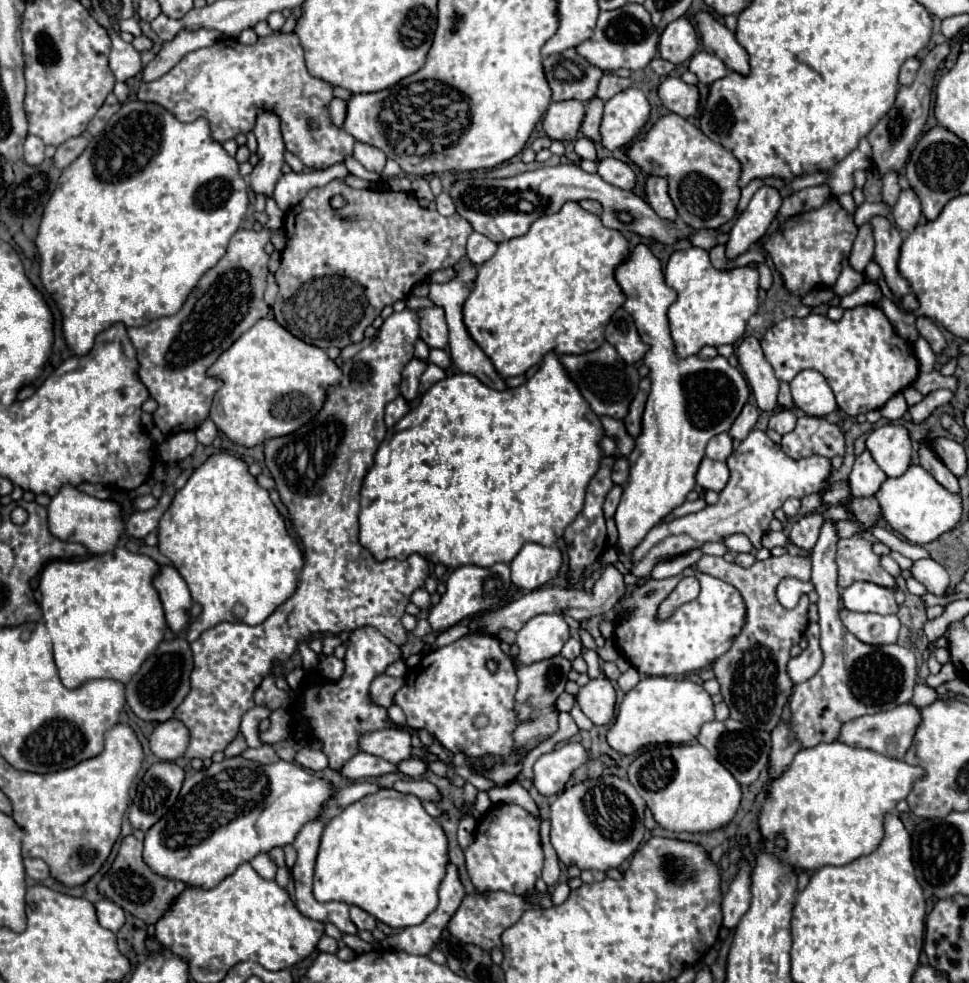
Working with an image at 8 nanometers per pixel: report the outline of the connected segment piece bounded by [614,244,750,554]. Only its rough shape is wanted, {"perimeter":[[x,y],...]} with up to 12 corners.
{"perimeter":[[646,244],[614,276],[652,390],[614,516],[624,554],[686,500],[750,390],[724,356],[678,360],[676,292]]}

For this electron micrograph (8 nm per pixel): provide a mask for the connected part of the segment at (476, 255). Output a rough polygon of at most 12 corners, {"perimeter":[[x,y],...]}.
{"perimeter":[[472,232],[468,254],[482,264],[496,252],[496,244],[484,234]]}

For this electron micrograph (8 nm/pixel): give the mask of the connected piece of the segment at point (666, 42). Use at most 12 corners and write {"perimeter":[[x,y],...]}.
{"perimeter":[[686,18],[666,26],[658,42],[660,56],[686,62],[698,36]]}

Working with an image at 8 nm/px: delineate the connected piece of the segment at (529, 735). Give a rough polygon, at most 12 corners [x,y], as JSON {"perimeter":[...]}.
{"perimeter":[[554,656],[516,670],[514,754],[558,730],[572,664]]}

